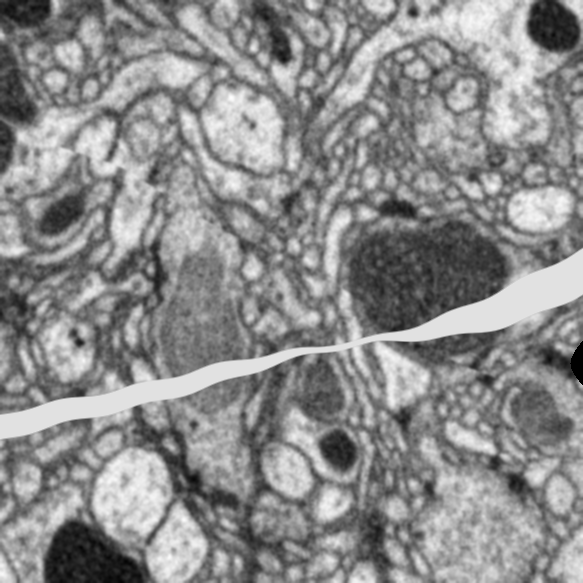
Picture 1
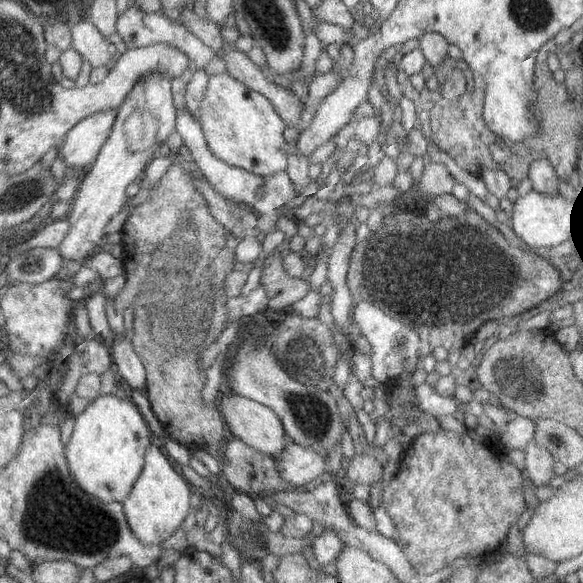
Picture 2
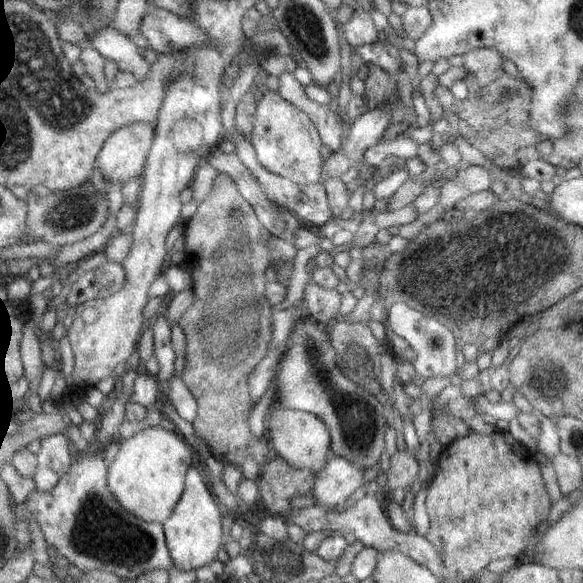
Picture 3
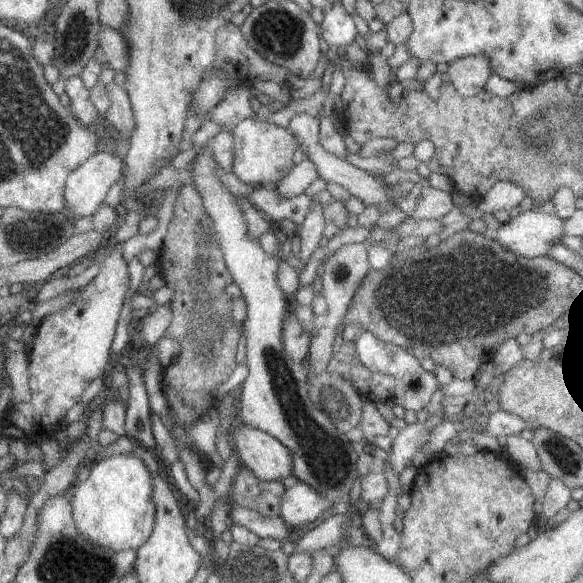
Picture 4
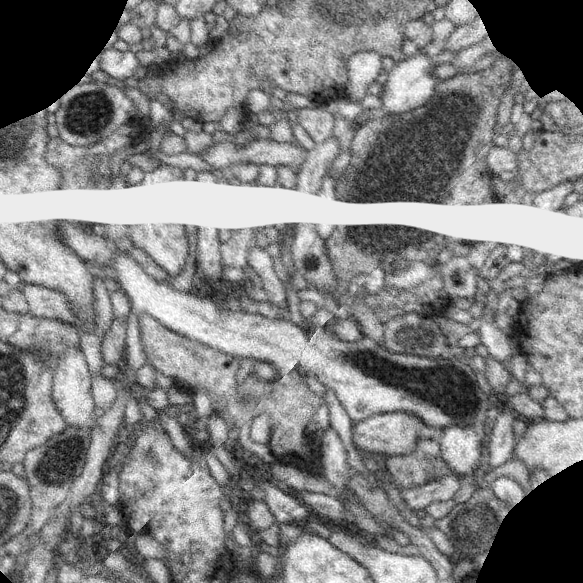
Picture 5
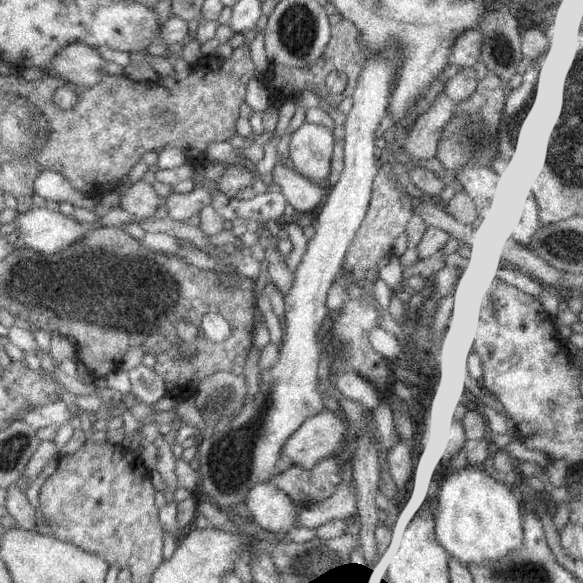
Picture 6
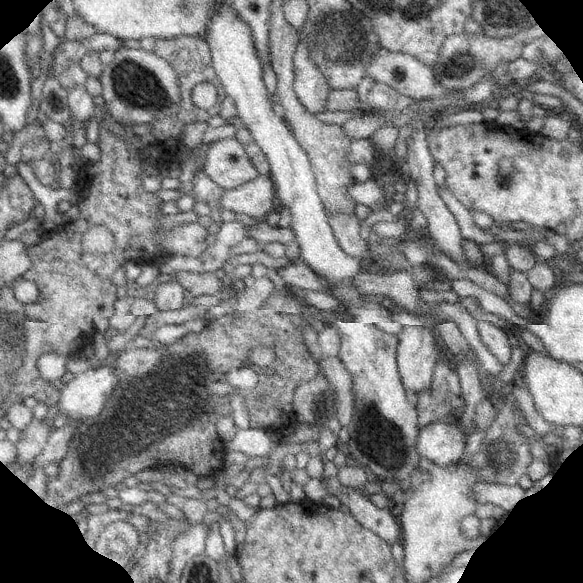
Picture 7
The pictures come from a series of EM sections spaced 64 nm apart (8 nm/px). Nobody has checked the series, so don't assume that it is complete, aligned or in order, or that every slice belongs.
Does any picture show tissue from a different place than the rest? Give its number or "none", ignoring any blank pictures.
none

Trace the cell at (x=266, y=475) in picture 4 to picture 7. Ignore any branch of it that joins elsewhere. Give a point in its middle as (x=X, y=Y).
(x=416, y=357)

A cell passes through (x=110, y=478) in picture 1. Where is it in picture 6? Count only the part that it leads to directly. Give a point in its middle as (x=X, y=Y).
(x=477, y=519)

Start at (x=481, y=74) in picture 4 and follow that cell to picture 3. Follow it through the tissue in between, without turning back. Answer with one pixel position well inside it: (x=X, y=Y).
(x=485, y=64)

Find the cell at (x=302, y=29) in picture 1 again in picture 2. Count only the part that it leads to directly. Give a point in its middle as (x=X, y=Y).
(x=496, y=15)

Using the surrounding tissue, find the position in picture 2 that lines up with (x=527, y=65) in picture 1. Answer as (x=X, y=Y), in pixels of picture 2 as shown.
(x=505, y=51)

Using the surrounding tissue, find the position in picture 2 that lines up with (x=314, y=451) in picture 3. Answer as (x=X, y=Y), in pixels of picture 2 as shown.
(x=267, y=436)

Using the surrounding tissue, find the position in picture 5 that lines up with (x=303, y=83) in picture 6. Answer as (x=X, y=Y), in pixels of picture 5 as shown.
(x=121, y=150)

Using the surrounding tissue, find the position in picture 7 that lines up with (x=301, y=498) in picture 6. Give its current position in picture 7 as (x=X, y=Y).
(x=446, y=416)

